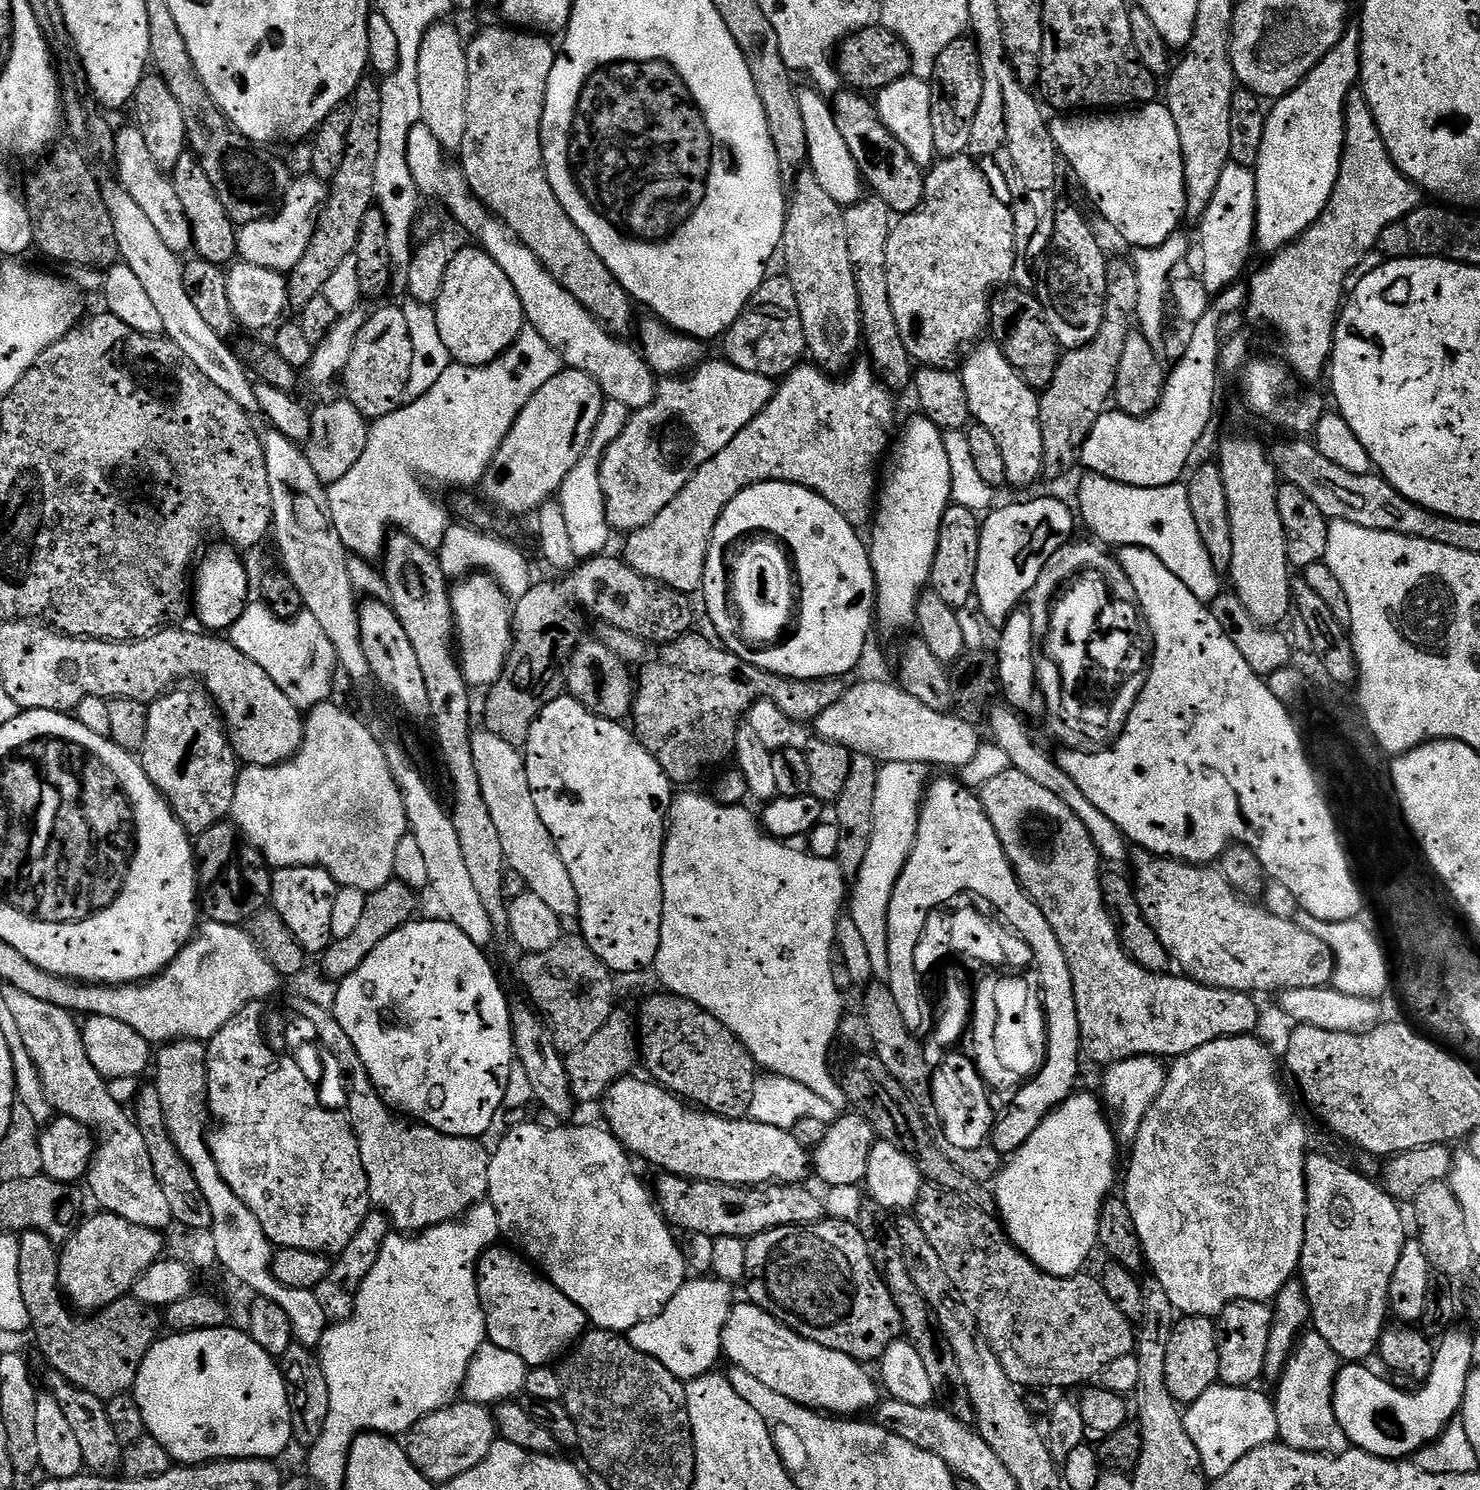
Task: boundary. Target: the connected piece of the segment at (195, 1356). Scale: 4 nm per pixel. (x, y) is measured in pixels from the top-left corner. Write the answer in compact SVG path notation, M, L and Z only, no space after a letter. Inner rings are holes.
M233 1326L215 1328L214 1330L198 1330L197 1332L178 1332L165 1335L157 1339L152 1349L146 1354L142 1366L138 1370L138 1378L134 1395L138 1402L138 1410L142 1410L142 1422L147 1435L153 1436L162 1444L171 1459L180 1466L195 1466L198 1464L210 1464L218 1460L271 1460L275 1461L287 1450L292 1439L292 1408L288 1405L288 1388L284 1384L284 1374L280 1371L279 1363L258 1342L254 1342L247 1331L240 1332Z

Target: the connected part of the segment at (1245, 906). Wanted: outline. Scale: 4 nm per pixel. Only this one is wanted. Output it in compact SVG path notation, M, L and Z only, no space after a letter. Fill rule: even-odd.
M1143 850L1133 851L1131 860L1136 866L1134 887L1142 914L1152 924L1162 946L1166 946L1169 957L1175 963L1177 960L1185 968L1181 969L1199 984L1249 994L1276 994L1289 988L1326 988L1333 983L1335 956L1327 944L1308 934L1294 920L1278 918L1259 903L1241 896L1215 867L1185 864Z

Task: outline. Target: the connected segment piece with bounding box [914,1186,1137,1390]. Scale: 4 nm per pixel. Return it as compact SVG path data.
M935 1186L921 1187L920 1197L914 1209L914 1218L922 1226L922 1234L926 1234L926 1238L930 1242L930 1246L934 1246L938 1258L942 1258L942 1266L950 1278L952 1287L960 1295L960 1301L963 1302L964 1308L970 1310L970 1314L976 1319L976 1327L979 1328L981 1337L988 1341L998 1362L1002 1362L1002 1370L1006 1370L1006 1378L1010 1378L1010 1382L1019 1384L1024 1390L1029 1390L1028 1388L1076 1388L1079 1384L1087 1385L1092 1382L1087 1382L1087 1380L1092 1380L1095 1376L1097 1379L1118 1358L1126 1358L1135 1353L1137 1329L1134 1327L1133 1321L1125 1318L1122 1310L1118 1310L1118 1306L1114 1306L1114 1302L1110 1302L1110 1294L1106 1294L1103 1283L1097 1277L1095 1280L1092 1276L1084 1276L1085 1274L1051 1276L1041 1272L1040 1268L1034 1266L1034 1262L1030 1262L1030 1258L1026 1258L1026 1254L1022 1254L1019 1248L1009 1240L1003 1223L994 1216L992 1220L992 1216L991 1211L975 1208L963 1196L955 1196L953 1192L943 1191Z

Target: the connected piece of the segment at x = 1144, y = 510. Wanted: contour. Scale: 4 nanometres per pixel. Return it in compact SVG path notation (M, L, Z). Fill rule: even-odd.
M1088 474L1085 477L1080 484L1078 516L1083 527L1085 524L1090 528L1097 541L1108 546L1149 548L1162 558L1166 570L1170 570L1170 574L1174 574L1174 578L1178 578L1194 598L1206 605L1219 598L1222 576L1214 570L1214 562L1210 562L1210 554L1206 554L1206 546L1202 546L1190 510L1188 490L1183 483L1177 482L1165 488L1135 488L1101 476Z

